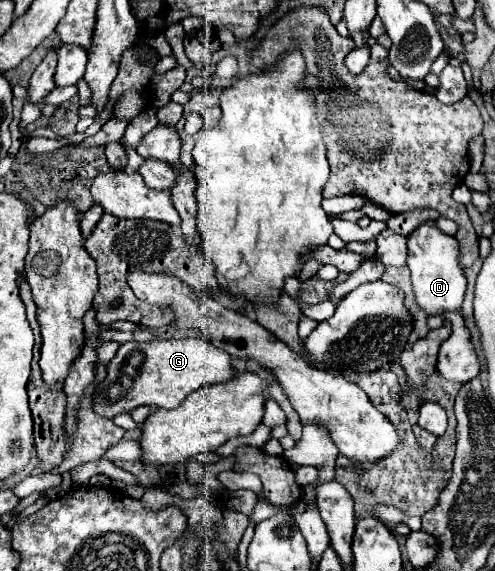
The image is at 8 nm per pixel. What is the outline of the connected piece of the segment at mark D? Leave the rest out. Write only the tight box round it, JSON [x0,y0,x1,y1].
[408,222,466,316]

